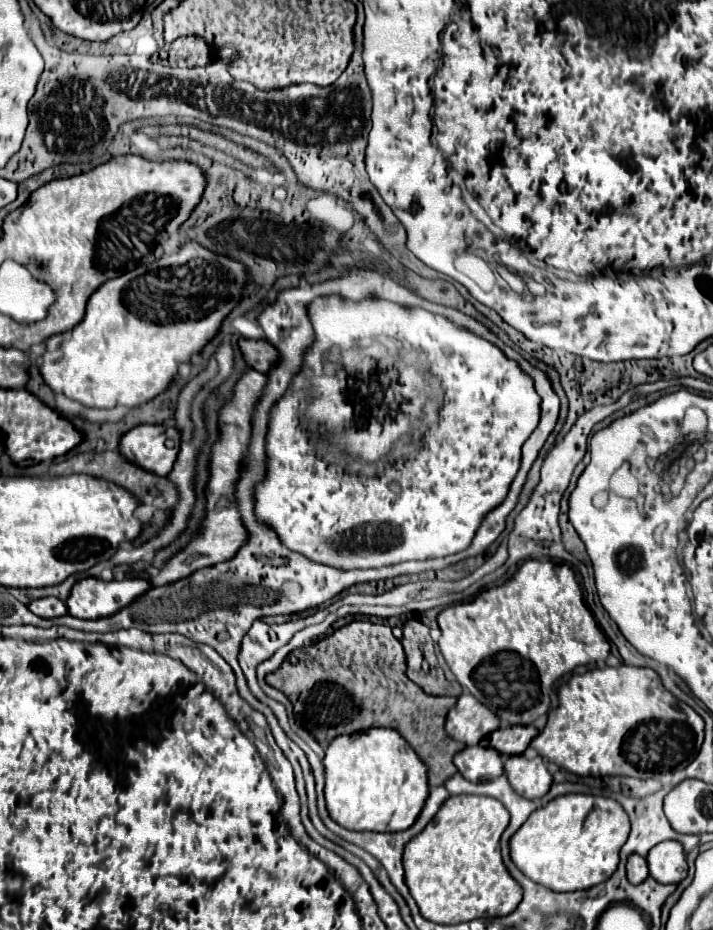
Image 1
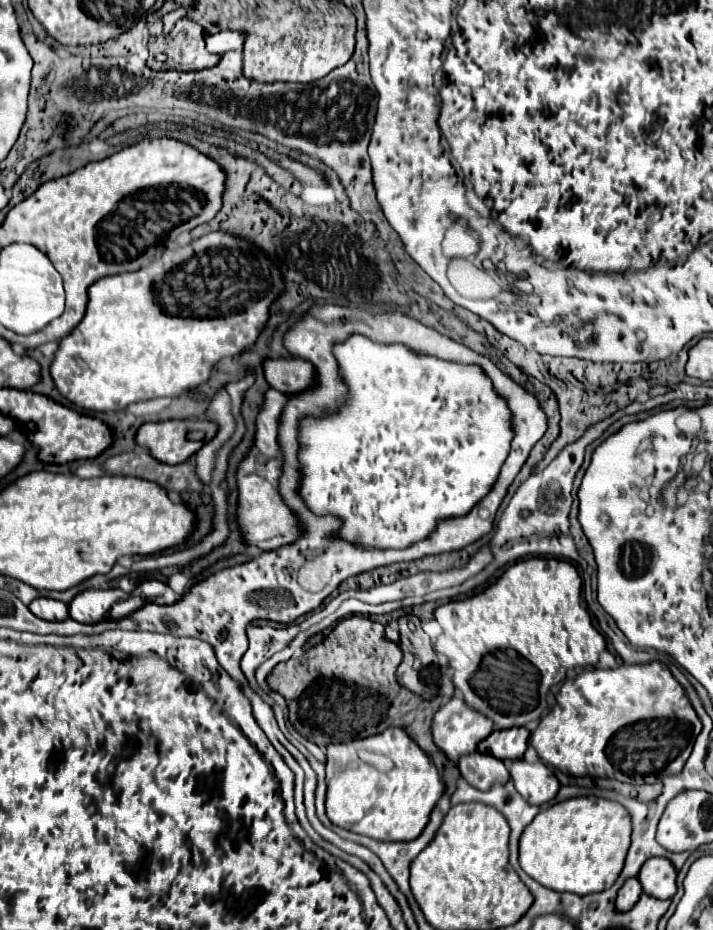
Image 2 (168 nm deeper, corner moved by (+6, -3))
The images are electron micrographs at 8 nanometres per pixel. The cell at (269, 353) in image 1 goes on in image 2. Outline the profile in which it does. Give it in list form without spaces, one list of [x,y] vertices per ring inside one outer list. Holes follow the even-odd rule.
[[[288,358],[288,360],[266,360],[264,374],[272,388],[288,394],[304,392],[304,388],[312,388],[316,384],[316,372],[308,360]]]

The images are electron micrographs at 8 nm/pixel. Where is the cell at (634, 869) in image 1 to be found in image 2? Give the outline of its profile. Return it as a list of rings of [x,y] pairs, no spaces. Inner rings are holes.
[[[636,878],[626,880],[626,884],[618,890],[618,898],[616,898],[616,910],[618,912],[628,912],[640,898],[642,894],[642,886]]]

